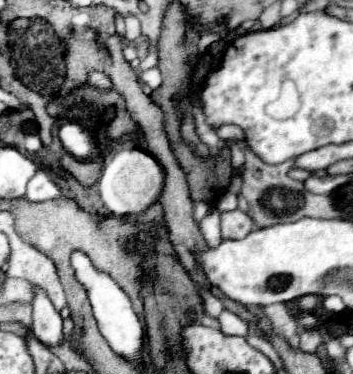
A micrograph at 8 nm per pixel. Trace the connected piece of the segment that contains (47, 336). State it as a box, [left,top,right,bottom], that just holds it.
[31,288,67,346]

